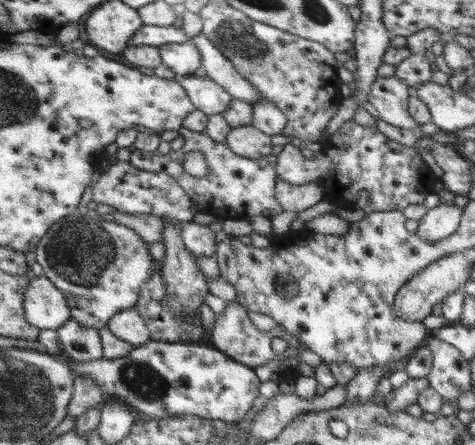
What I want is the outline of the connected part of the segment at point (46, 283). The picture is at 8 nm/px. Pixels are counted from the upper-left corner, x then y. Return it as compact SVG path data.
M47 276L34 277L26 292L27 320L42 330L57 330L73 319L65 292Z

